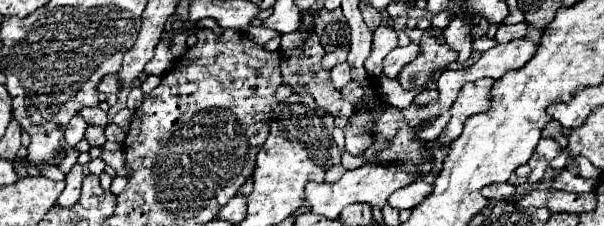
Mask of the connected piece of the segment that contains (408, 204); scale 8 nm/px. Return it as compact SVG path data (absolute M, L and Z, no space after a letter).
M416 181L408 187L402 187L398 191L394 191L388 199L388 205L394 207L394 209L414 209L418 207L426 195L432 193L432 185L426 183L426 181Z

